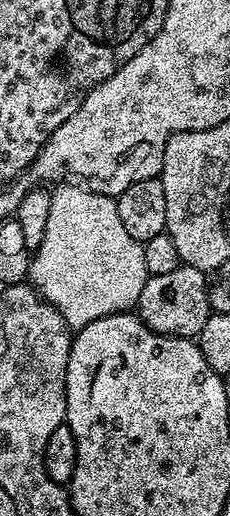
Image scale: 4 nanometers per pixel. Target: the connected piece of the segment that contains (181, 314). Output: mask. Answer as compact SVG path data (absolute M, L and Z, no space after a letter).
M181 264L172 273L149 276L149 280L143 285L143 293L139 293L135 311L141 322L155 333L170 335L176 339L195 339L213 311L206 272Z

